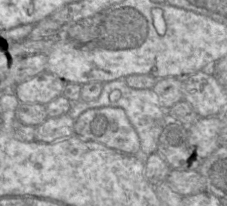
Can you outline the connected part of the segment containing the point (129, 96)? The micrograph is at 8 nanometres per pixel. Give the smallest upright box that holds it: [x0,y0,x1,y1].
[67,79,168,156]

